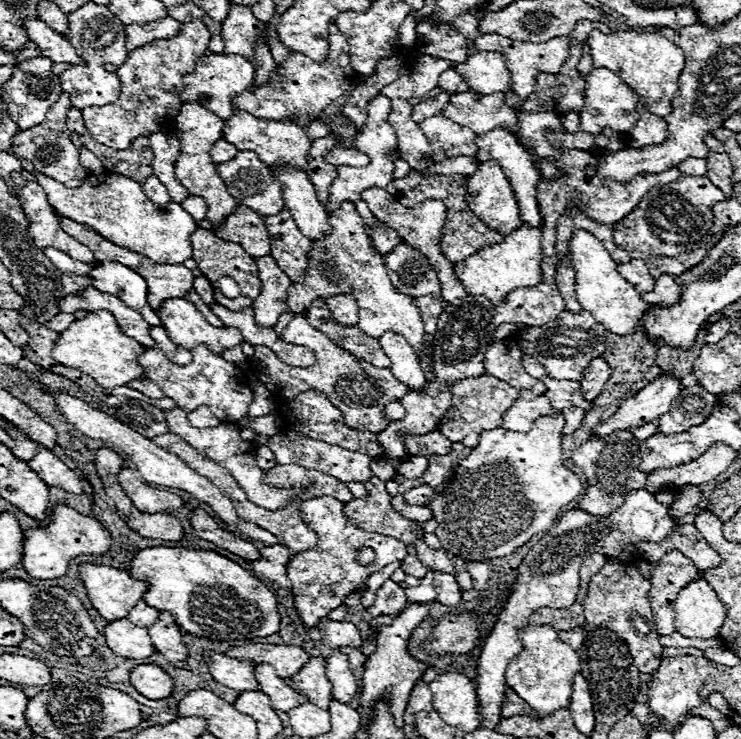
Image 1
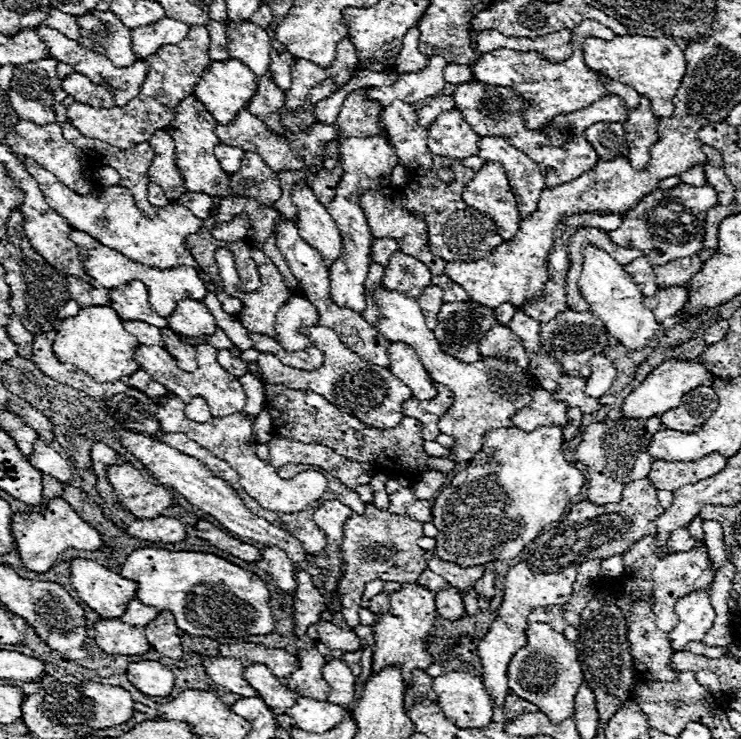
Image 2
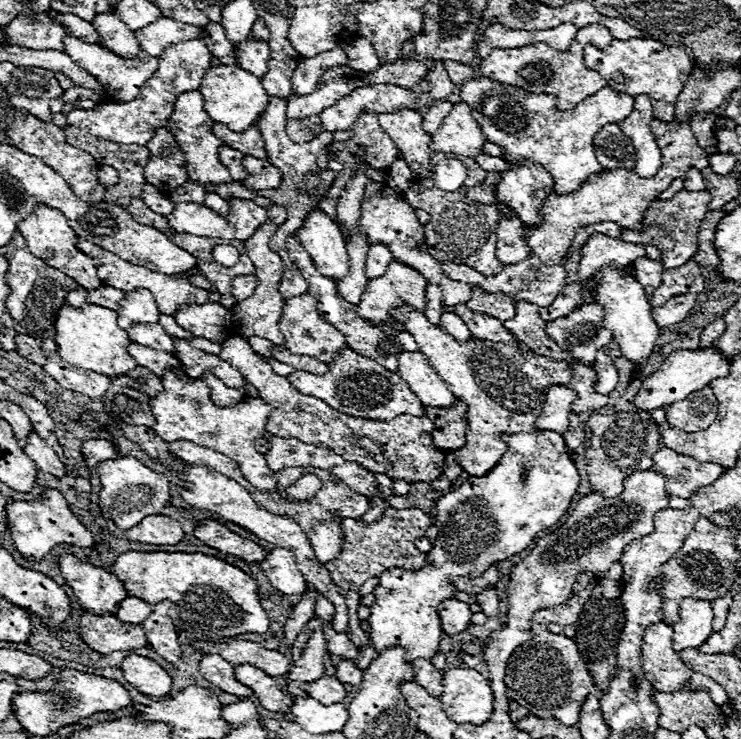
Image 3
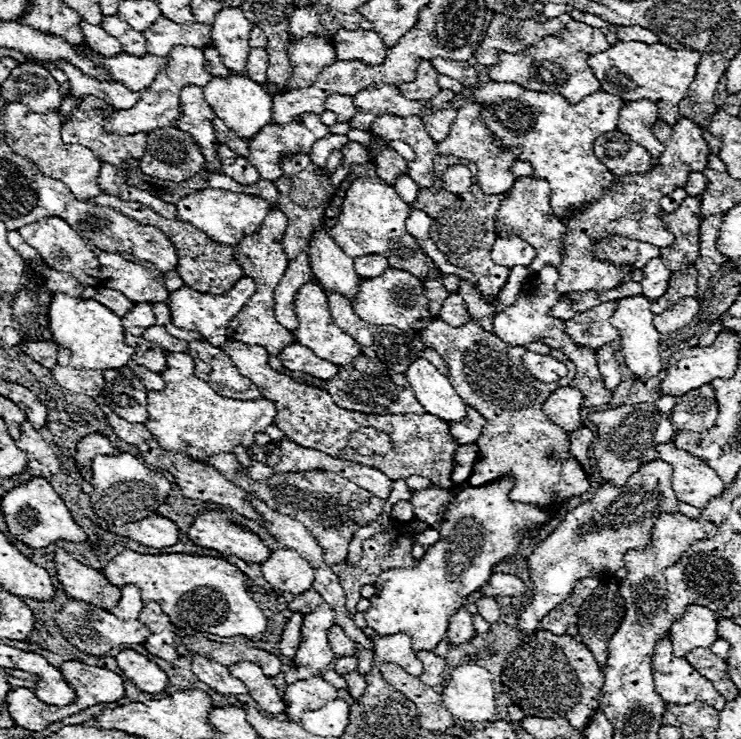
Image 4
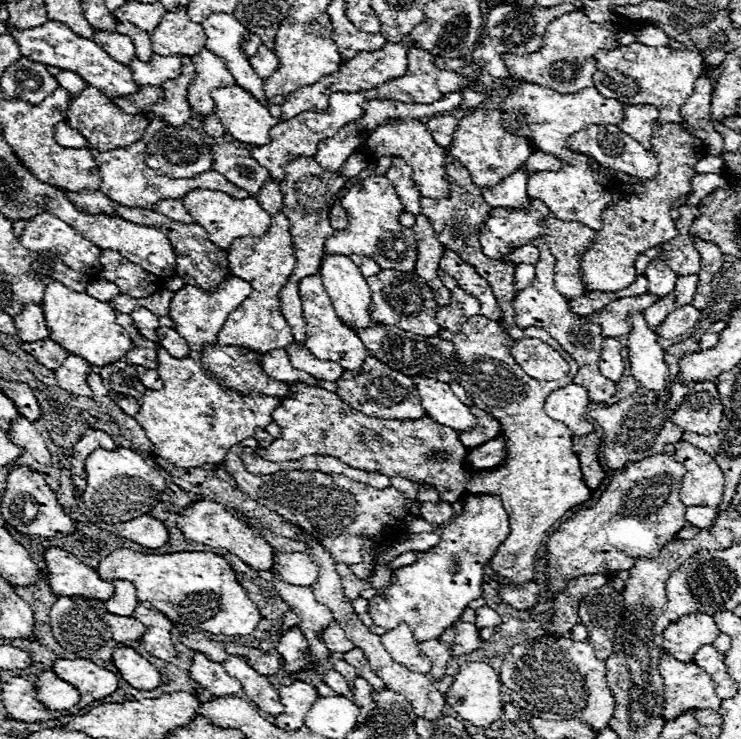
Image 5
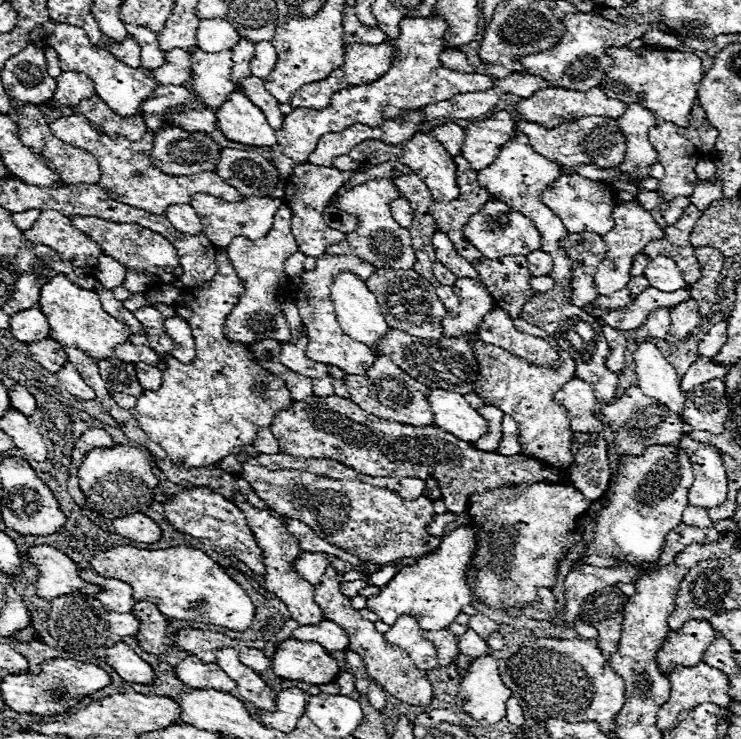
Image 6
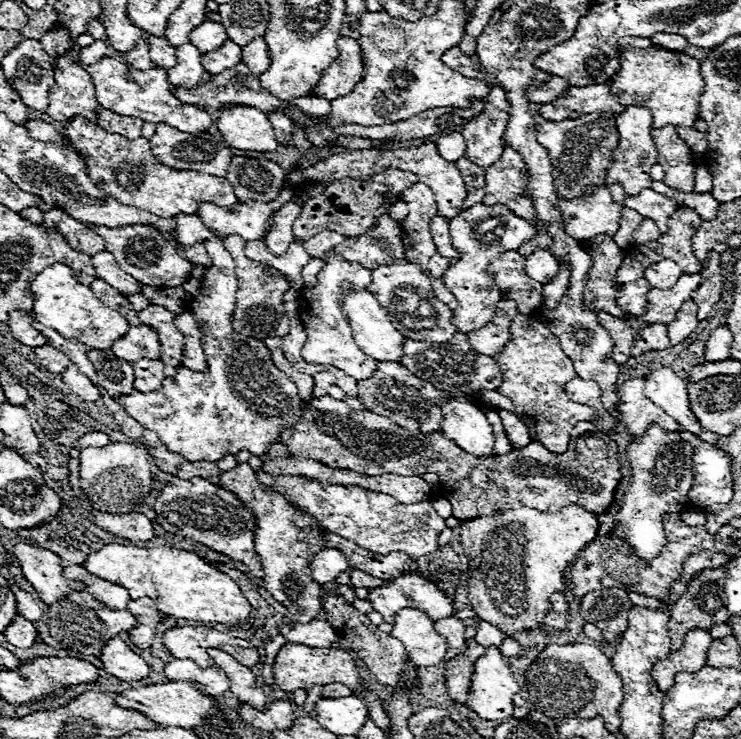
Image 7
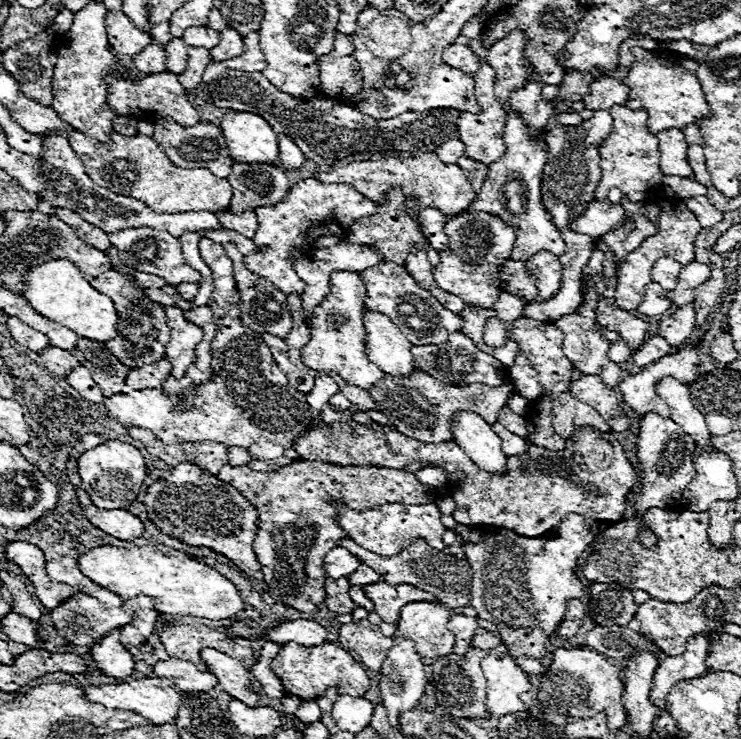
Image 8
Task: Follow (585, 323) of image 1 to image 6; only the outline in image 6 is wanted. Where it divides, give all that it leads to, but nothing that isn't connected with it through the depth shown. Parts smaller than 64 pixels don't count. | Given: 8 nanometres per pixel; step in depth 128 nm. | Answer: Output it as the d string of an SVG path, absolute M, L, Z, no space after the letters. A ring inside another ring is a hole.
M646 288L626 308L610 310L608 314L604 314L604 318L600 318L600 322L604 322L606 326L612 326L616 330L622 330L622 332L638 330L652 310L656 310L656 308L674 308L680 302L686 302L688 298L690 298L688 288L676 290L672 294L664 294L660 290Z

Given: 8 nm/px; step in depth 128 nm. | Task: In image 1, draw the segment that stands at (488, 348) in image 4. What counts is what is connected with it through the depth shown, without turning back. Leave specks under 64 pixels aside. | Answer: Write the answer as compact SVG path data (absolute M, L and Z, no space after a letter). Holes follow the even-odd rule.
M342 202L338 210L328 214L328 222L332 226L332 232L312 242L304 282L292 284L288 288L288 312L306 312L316 298L352 294L358 302L358 308L364 312L358 314L358 326L360 330L364 330L364 334L380 338L384 332L394 330L402 334L416 352L422 352L426 332L420 320L418 306L410 296L400 294L392 286L388 270L384 268L384 256L374 250L374 244L366 232L366 224L356 212L354 202ZM484 374L480 378L466 378L456 384L452 384L452 406L450 410L440 418L438 430L450 440L450 442L460 442L466 448L476 448L478 446L478 436L484 430L492 430L500 426L504 410L512 406L512 402L520 396L520 390L508 386L506 382Z

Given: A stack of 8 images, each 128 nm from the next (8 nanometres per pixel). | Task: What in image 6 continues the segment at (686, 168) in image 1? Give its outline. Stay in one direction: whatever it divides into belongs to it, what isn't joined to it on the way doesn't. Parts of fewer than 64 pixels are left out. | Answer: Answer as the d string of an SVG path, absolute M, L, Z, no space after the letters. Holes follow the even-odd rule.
M712 178L712 180L698 180L696 182L696 190L690 196L690 202L698 210L706 210L710 206L710 202L720 200L720 198L722 198L722 186L716 178Z

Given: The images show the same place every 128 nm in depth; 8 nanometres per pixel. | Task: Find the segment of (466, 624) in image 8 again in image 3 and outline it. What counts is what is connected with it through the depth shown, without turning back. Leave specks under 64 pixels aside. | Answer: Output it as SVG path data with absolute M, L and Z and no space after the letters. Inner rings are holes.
M418 658L412 662L412 666L416 668L416 674L414 674L414 682L424 686L430 694L436 694L436 698L440 696L440 690L444 688L442 686L442 672L436 670L428 660L424 658Z

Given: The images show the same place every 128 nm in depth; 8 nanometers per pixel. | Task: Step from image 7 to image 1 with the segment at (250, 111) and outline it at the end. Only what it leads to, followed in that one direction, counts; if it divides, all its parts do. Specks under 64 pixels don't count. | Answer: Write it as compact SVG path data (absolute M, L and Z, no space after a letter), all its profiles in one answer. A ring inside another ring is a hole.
M204 54L196 60L194 72L184 74L184 90L180 94L180 100L182 100L182 104L184 102L196 102L196 104L212 110L216 116L228 120L234 114L232 96L244 92L252 84L254 84L254 64L248 62L244 56Z

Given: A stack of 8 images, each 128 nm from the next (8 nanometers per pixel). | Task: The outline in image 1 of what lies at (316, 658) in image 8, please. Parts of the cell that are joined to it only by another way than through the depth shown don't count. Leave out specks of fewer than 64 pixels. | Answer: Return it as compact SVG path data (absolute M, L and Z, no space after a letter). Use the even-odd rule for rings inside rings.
M330 496L304 500L298 508L302 514L300 516L302 522L306 526L310 526L318 536L318 544L314 548L294 554L288 562L288 578L292 582L292 592L296 596L294 604L296 604L296 610L306 628L316 626L316 622L320 622L320 618L326 618L336 606L344 604L346 596L352 596L360 588L360 584L366 584L370 574L382 570L390 562L402 562L404 556L408 554L406 546L396 538L380 536L376 532L370 534L370 532L354 528L348 522L348 518L344 516L342 508L344 508L344 504ZM362 546L370 546L376 552L376 562L372 566L360 566L356 562L356 552ZM334 566L348 566L348 578L332 576Z

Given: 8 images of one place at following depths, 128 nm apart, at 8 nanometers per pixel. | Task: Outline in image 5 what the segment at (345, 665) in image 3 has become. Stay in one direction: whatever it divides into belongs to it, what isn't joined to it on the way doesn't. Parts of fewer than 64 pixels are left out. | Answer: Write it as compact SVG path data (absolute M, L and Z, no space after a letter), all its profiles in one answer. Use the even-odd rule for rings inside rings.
M356 676L354 684L352 684L352 694L354 694L356 706L360 706L360 722L362 722L362 720L368 720L368 716L370 716L372 710L374 710L372 686L370 686L364 678Z

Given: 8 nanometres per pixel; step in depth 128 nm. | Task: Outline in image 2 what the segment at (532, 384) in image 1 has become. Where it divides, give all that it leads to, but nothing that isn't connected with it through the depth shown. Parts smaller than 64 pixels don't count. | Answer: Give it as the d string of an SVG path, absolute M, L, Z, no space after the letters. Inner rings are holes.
M496 324L486 336L480 340L480 354L488 358L508 358L516 362L524 372L528 372L528 358L522 346L522 340L506 326Z

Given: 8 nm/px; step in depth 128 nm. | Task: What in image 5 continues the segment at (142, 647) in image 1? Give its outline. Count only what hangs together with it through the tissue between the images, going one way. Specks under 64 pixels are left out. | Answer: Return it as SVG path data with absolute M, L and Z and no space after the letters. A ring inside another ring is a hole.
M60 596L50 608L50 626L52 636L62 648L74 652L78 658L86 658L92 662L110 660L116 646L126 640L140 640L144 634L144 624L140 624L136 618L110 614L104 602L82 596Z

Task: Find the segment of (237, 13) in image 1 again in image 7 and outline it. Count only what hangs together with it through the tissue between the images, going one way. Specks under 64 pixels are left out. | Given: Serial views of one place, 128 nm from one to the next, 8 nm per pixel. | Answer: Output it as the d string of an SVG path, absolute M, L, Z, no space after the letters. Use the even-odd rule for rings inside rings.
M254 38L248 46L244 46L242 52L242 62L252 70L252 74L262 74L270 68L270 54L268 54L268 44L264 38Z

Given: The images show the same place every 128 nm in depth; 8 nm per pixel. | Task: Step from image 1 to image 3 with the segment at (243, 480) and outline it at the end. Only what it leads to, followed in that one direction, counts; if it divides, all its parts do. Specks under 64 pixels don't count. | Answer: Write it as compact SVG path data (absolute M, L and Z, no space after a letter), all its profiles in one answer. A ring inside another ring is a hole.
M162 374L164 392L154 396L150 400L150 408L156 420L156 426L152 428L162 440L174 442L174 440L188 440L204 448L212 448L220 454L228 454L232 458L242 474L256 486L258 490L276 490L276 478L274 472L268 468L264 454L256 452L254 440L264 436L268 414L272 412L272 406L264 404L260 398L246 398L238 406L226 406L218 408L208 396L208 386L202 380L180 380L176 374ZM304 474L296 484L290 486L288 492L282 492L282 494L286 494L292 502L310 502L320 490L320 486L322 486L322 480L318 476Z

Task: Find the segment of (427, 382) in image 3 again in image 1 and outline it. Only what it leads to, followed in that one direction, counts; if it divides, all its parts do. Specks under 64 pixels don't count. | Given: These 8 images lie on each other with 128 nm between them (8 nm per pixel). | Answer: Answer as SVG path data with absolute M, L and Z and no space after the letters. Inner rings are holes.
M388 332L382 334L378 340L380 340L380 348L384 350L384 354L388 354L392 362L390 366L392 374L396 374L396 378L400 378L400 382L404 382L410 390L422 392L426 386L426 378L414 348L404 340L404 336L396 332Z

